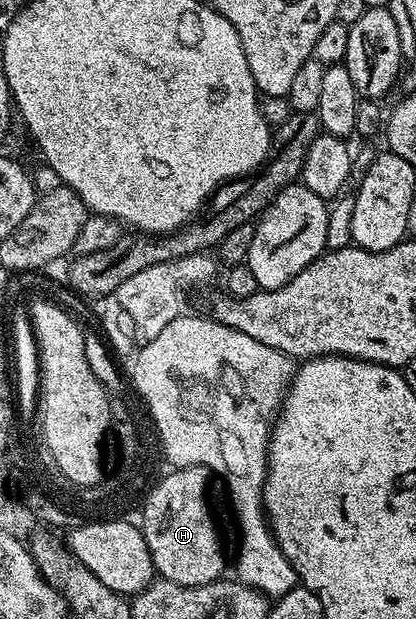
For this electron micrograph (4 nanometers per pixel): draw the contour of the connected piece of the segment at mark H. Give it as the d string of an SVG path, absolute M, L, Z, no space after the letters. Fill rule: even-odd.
M180 467L179 471L174 474L170 474L169 477L165 477L161 481L161 485L157 485L154 490L154 495L143 499L141 506L143 505L143 523L141 522L141 530L145 541L147 542L147 548L151 554L151 560L155 566L156 572L162 578L167 579L171 583L177 585L185 585L186 587L196 587L197 585L209 585L210 583L220 582L224 578L223 570L228 570L229 567L229 555L223 552L223 535L219 532L219 515L215 512L215 503L211 500L211 479L213 480L213 472L208 467Z

